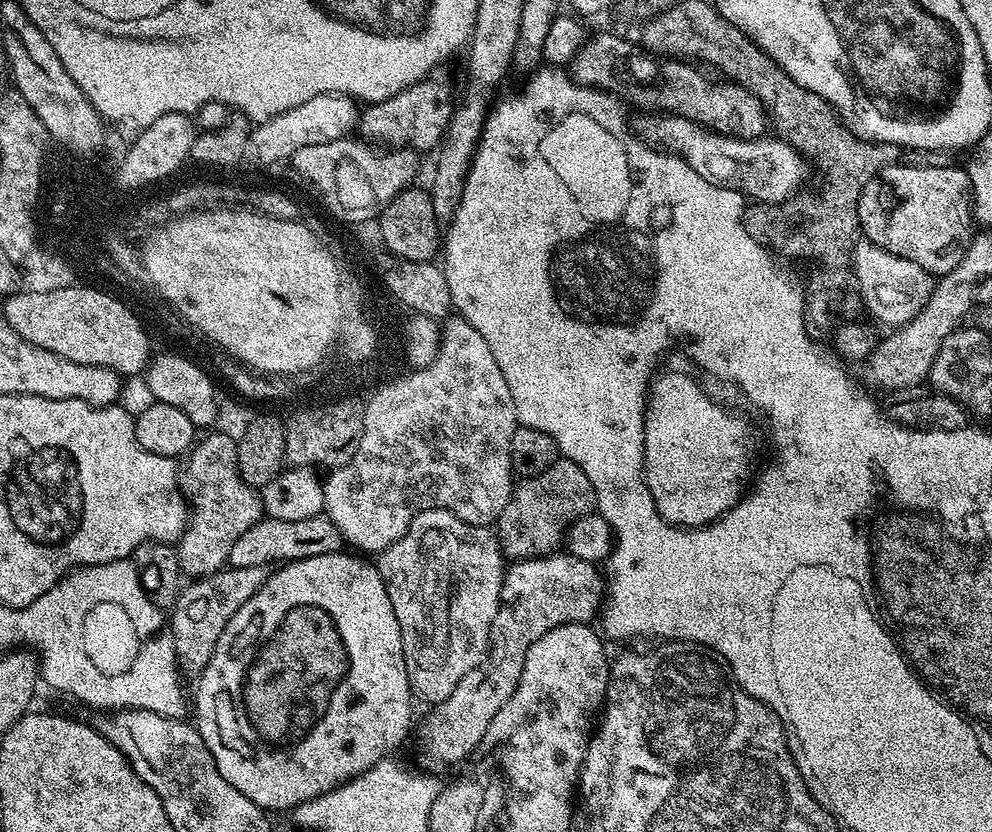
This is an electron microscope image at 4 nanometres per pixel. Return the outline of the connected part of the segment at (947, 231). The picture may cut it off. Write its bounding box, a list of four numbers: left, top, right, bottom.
[858,166,974,277]

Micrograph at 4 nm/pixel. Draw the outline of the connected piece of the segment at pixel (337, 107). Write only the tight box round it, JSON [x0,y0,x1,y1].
[247,92,359,166]

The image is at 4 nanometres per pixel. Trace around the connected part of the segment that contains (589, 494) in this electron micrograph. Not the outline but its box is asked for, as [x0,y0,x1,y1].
[494,458,596,562]

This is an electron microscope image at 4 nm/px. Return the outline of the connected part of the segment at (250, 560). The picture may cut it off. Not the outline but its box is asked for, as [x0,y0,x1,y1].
[228,515,341,568]

